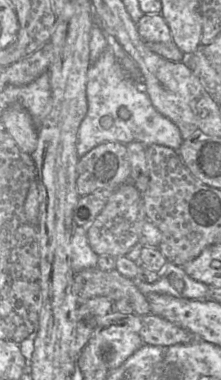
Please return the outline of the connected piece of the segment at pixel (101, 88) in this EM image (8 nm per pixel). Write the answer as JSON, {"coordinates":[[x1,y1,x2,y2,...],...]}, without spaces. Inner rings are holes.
{"coordinates":[[108,46,87,71,86,97,87,113,77,133,77,155,79,158,104,142,128,144,139,141,145,146,157,144,176,151,183,142,179,128,154,108,148,95,141,87,141,82,126,74,115,59,112,49],[120,107,127,108,130,112,129,119,123,120,118,116],[103,116,110,116,113,119,113,125,109,129,104,129,100,125,100,118]]}

